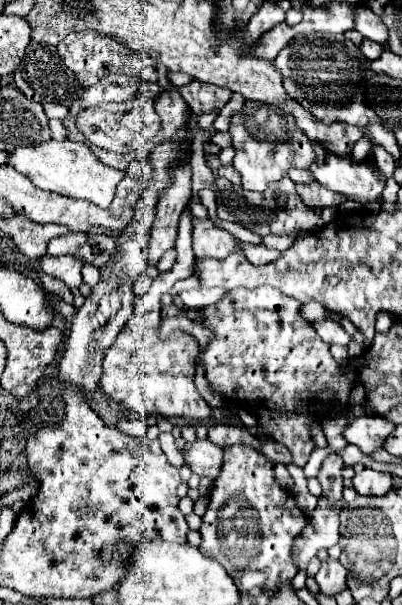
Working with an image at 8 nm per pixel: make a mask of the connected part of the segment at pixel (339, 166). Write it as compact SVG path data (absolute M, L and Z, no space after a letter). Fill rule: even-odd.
M328 153L326 163L322 167L312 167L310 173L330 191L344 195L346 199L354 199L360 203L374 201L380 197L382 181L376 179L368 163L350 163L350 159L340 159ZM368 173L370 177L364 177Z

